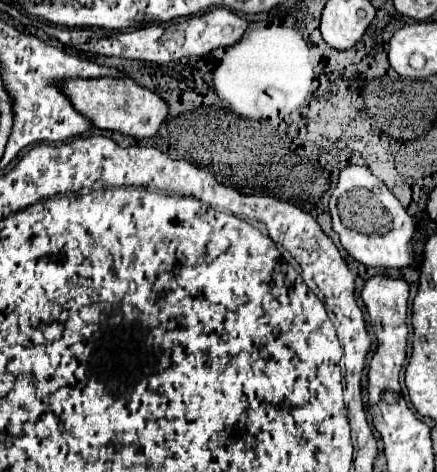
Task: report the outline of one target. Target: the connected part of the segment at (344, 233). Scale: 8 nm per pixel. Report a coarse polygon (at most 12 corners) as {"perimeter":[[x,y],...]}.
{"perimeter":[[368,168],[340,170],[332,228],[366,268],[416,262],[416,220]]}

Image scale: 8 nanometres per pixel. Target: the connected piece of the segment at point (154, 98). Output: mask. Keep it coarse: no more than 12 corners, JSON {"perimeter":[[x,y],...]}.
{"perimeter":[[66,80],[96,128],[158,134],[170,108],[134,80]]}

